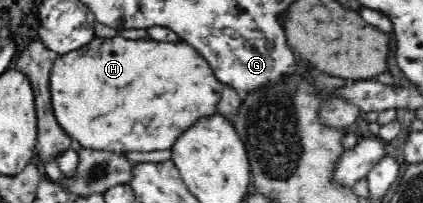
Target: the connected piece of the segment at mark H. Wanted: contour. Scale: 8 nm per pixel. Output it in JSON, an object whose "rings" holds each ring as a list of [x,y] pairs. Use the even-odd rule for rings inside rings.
{"rings":[[[125,37],[95,38],[80,49],[61,54],[53,63],[50,85],[53,114],[65,133],[71,139],[77,139],[85,149],[93,147],[93,150],[118,154],[127,152],[127,149],[141,149],[143,153],[171,149],[189,125],[217,111],[215,107],[225,86],[215,77],[206,59],[185,41],[133,41]]]}

